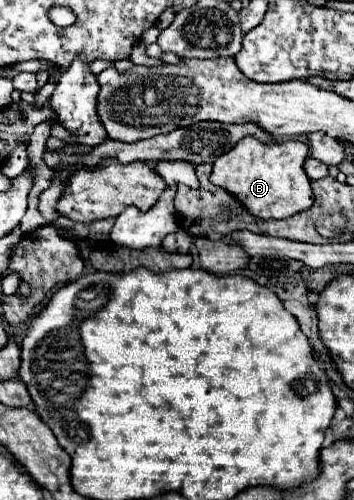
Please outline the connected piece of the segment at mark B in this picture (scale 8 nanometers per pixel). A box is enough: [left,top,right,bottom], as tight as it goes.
[210,136,314,218]

